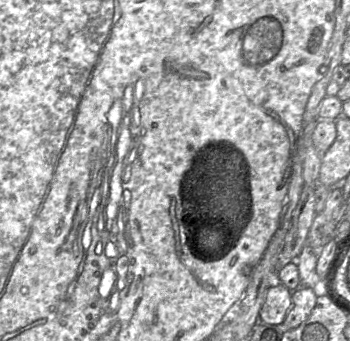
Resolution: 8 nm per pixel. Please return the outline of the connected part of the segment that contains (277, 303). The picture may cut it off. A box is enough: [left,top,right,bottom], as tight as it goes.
[259,283,292,325]

